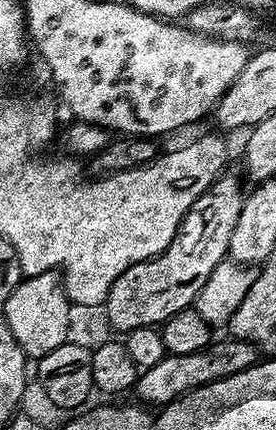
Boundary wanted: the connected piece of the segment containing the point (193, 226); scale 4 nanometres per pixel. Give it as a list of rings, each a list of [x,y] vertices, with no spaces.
[[[219,175],[206,192],[192,202],[162,255],[128,266],[128,270],[112,282],[104,311],[105,323],[115,333],[140,330],[140,326],[160,326],[172,318],[172,314],[191,307],[200,290],[207,287],[212,270],[227,259],[232,230],[236,230],[236,222],[240,218],[244,187],[236,177],[226,175]]]

